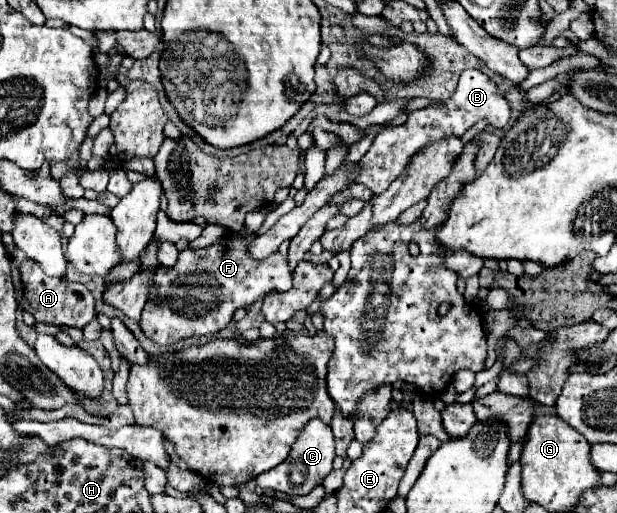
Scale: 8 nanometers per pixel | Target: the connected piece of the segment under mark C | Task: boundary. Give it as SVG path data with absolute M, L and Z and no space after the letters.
M313 418L299 434L299 438L291 446L291 454L285 462L275 466L273 470L257 476L257 484L261 488L273 488L281 490L289 496L305 496L313 490L315 484L321 484L323 478L333 470L333 458L335 458L335 436L331 434L331 426L323 424L319 418Z

